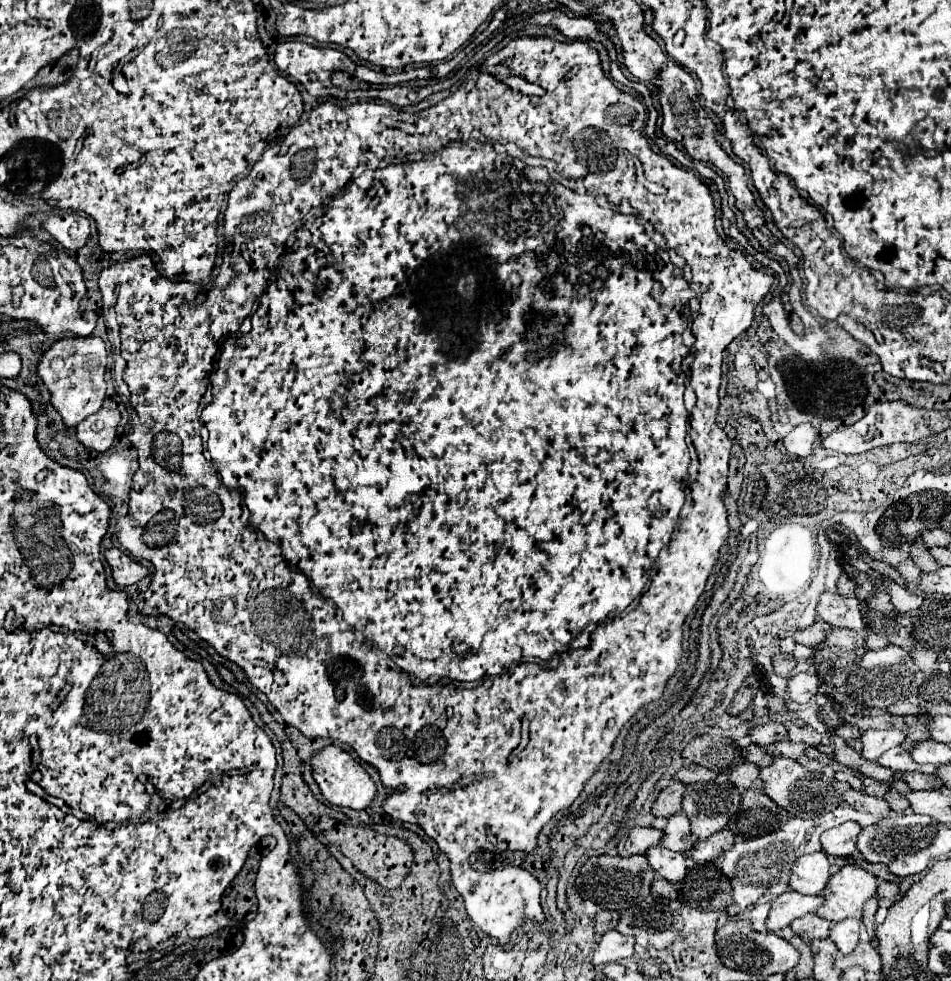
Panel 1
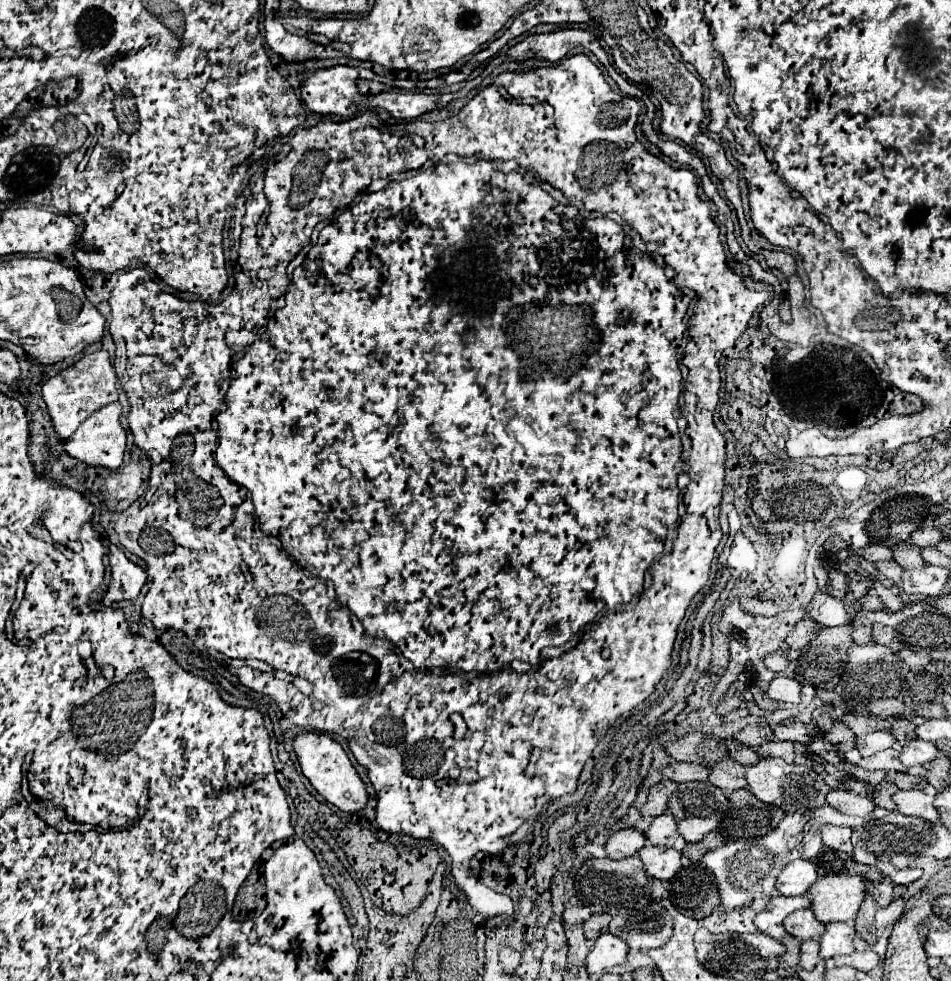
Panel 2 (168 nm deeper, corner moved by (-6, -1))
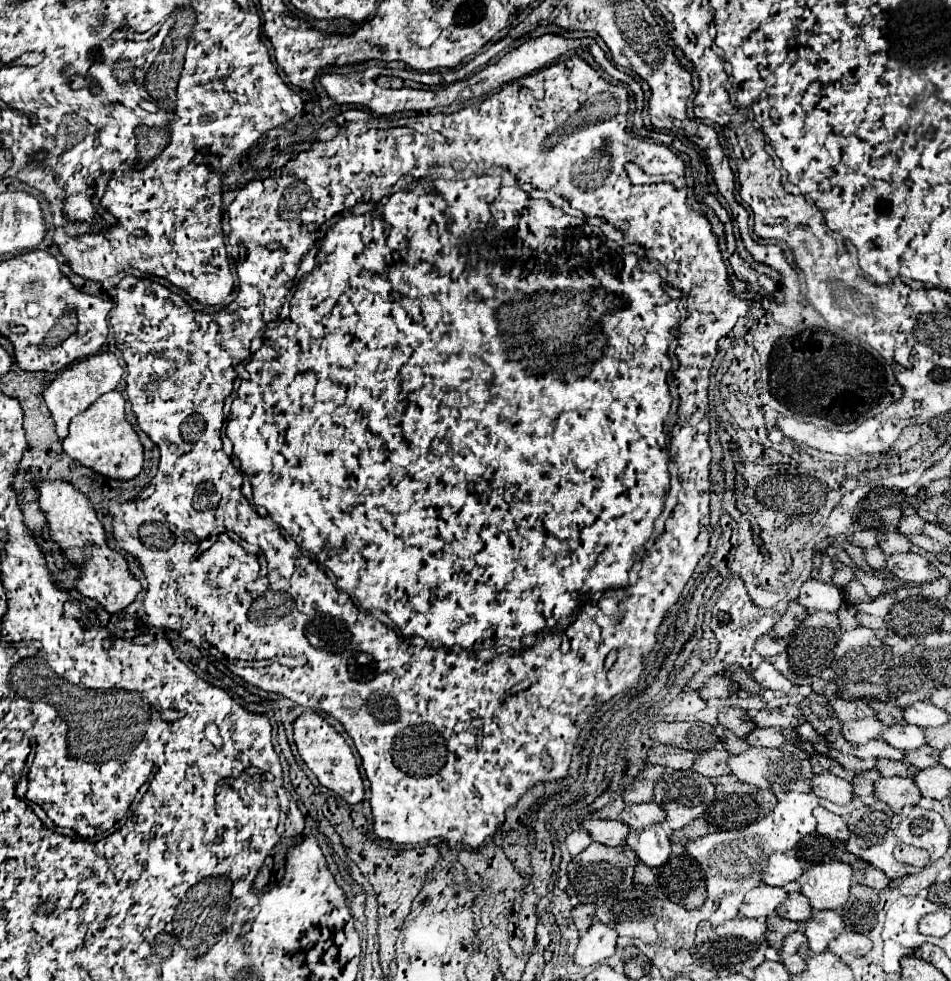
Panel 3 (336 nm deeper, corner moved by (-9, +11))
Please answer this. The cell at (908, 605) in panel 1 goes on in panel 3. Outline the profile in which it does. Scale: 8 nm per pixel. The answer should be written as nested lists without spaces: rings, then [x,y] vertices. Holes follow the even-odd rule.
[[[855,570],[855,576],[865,586],[869,596],[879,596],[883,592],[883,588],[885,588],[885,582],[881,578],[875,578],[875,576],[871,576],[871,574],[863,572],[863,570]]]

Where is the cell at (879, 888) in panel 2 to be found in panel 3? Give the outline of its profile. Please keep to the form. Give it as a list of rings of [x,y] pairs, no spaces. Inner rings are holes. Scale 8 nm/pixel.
[[[867,868],[867,870],[857,870],[855,878],[857,884],[865,884],[871,886],[875,890],[885,890],[889,886],[889,878],[885,876],[885,872],[879,872],[877,868]]]

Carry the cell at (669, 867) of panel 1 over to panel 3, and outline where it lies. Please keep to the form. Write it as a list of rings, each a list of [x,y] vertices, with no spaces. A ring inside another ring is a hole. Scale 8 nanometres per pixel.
[[[661,824],[643,830],[631,830],[625,842],[637,852],[645,866],[663,866],[671,858],[671,836]]]

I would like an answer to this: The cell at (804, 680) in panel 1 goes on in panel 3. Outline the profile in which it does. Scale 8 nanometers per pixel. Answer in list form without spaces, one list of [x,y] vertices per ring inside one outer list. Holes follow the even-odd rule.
[[[761,662],[755,670],[753,670],[753,678],[763,686],[763,688],[769,688],[769,690],[781,690],[781,692],[789,692],[795,684],[785,678],[773,664],[769,662]]]

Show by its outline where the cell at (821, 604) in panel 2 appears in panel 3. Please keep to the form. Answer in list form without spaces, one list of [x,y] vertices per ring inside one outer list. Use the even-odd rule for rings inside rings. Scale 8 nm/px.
[[[807,580],[799,592],[799,604],[807,610],[823,610],[823,612],[837,612],[843,602],[841,590],[833,582],[819,582]]]

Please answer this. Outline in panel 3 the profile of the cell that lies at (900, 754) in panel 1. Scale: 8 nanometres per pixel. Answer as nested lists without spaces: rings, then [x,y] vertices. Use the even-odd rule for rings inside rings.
[[[875,738],[875,740],[871,740],[871,742],[863,744],[863,746],[853,748],[853,754],[857,758],[889,758],[889,760],[903,760],[903,756],[905,756],[901,750],[891,748],[881,738]]]

